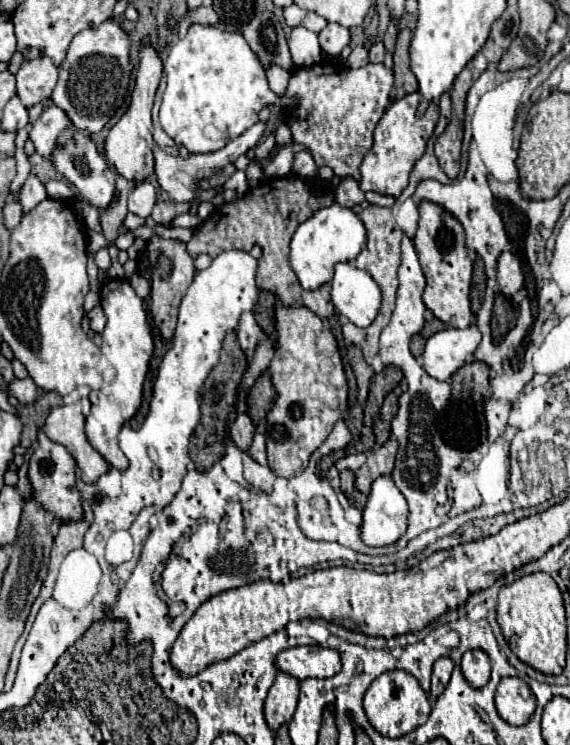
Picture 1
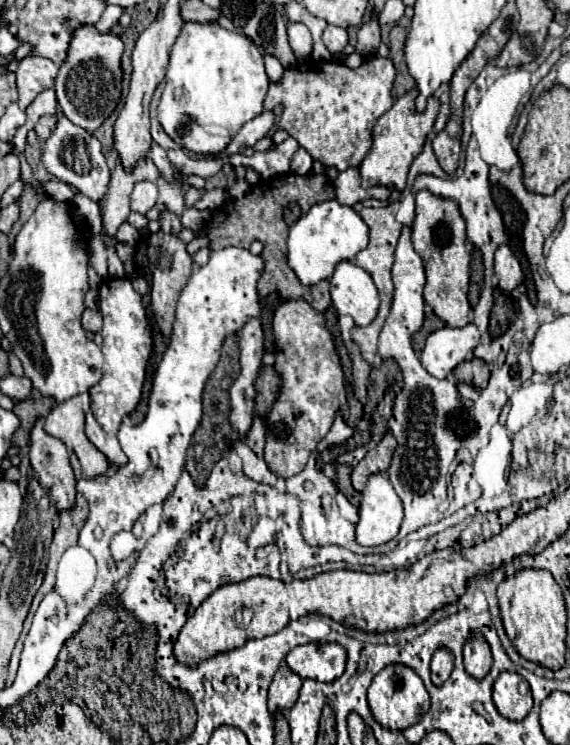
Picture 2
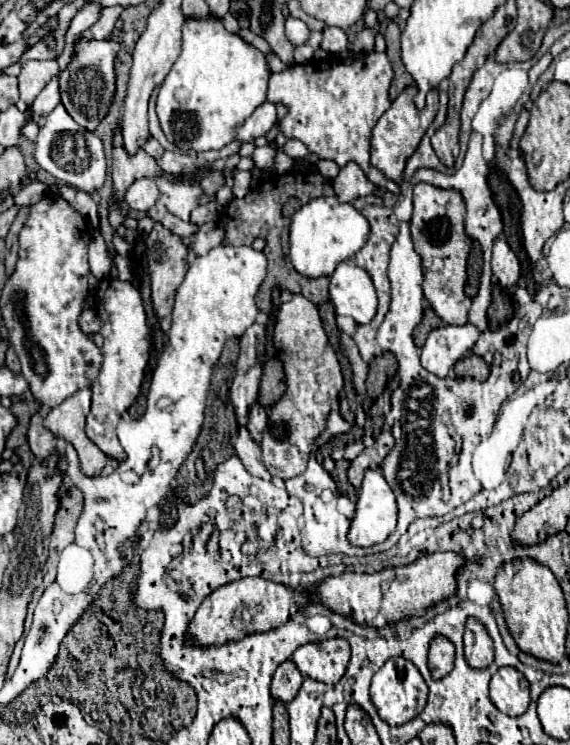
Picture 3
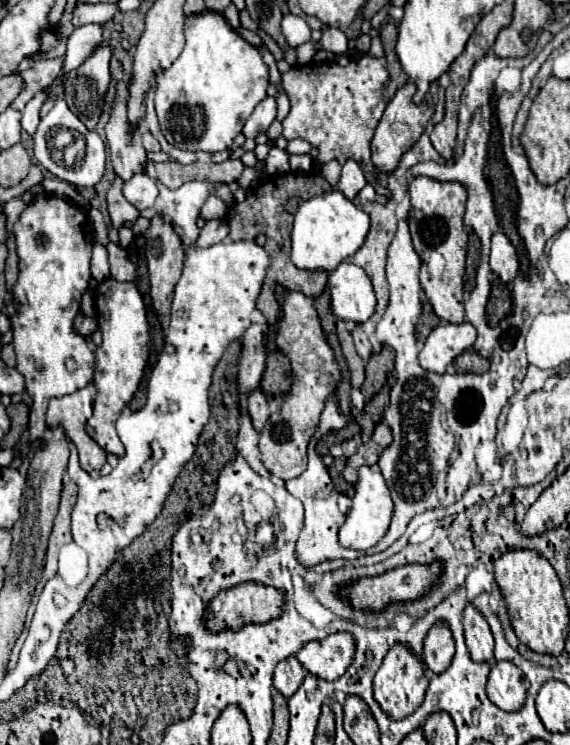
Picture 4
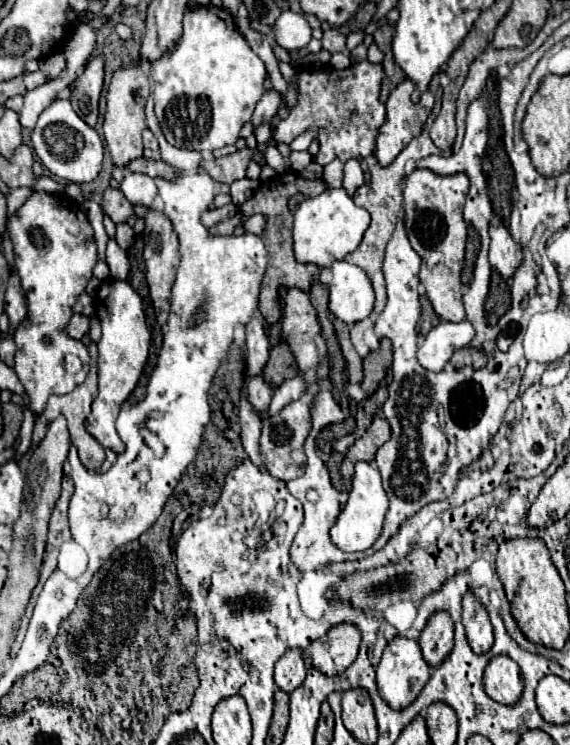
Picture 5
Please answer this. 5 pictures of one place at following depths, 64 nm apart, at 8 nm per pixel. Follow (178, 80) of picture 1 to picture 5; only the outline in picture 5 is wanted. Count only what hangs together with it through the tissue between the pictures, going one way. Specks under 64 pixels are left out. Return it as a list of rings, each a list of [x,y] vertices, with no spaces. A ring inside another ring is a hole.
[[[200,6],[184,14],[184,32],[176,50],[160,58],[150,68],[150,78],[154,82],[154,104],[156,118],[166,140],[176,148],[212,152],[228,144],[236,144],[240,128],[250,120],[258,100],[266,92],[264,78],[266,68],[258,54],[248,46],[240,30],[236,28],[232,16],[218,6]]]

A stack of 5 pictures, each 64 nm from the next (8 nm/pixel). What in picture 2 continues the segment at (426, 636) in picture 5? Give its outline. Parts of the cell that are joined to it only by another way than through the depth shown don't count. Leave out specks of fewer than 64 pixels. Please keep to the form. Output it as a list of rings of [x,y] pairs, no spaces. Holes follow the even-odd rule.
[[[436,650],[432,658],[432,682],[434,686],[442,686],[454,668],[454,658],[450,650]]]

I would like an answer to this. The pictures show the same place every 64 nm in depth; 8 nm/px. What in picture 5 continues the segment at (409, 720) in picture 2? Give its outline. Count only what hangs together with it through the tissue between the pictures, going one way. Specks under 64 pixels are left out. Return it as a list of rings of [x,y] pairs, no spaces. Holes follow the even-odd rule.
[[[396,636],[386,646],[386,650],[382,654],[382,662],[378,664],[378,670],[376,670],[376,684],[378,684],[380,698],[392,710],[404,710],[418,698],[418,694],[422,692],[422,688],[426,686],[428,680],[430,680],[430,668],[428,668],[428,664],[424,662],[424,658],[420,654],[418,642]]]

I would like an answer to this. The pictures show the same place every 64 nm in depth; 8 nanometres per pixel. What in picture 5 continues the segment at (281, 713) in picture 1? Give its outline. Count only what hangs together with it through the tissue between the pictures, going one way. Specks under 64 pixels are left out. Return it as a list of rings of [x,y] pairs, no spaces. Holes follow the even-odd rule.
[[[288,650],[276,662],[276,670],[274,670],[276,686],[290,694],[304,682],[304,678],[306,678],[306,666],[302,658],[302,650]]]

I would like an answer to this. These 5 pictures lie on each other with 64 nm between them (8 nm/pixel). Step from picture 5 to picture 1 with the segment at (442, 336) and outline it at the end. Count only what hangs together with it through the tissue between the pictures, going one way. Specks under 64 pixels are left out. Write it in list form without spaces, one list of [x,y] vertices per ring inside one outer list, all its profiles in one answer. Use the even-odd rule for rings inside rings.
[[[476,326],[464,330],[446,328],[428,338],[422,354],[424,370],[436,380],[450,380],[450,376],[462,368],[480,344],[480,332]]]

